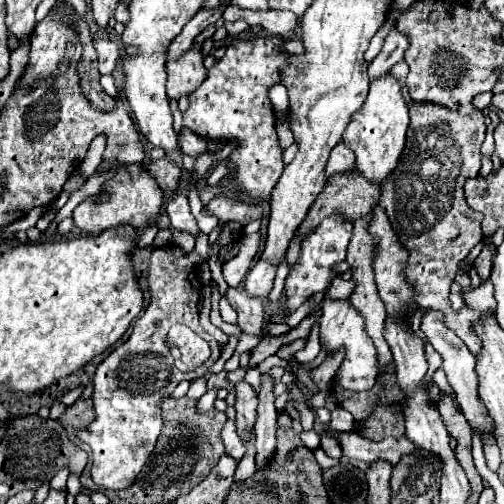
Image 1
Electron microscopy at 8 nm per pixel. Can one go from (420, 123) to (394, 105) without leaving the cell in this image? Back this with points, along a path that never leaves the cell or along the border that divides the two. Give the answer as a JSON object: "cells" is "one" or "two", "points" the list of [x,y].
{"cells":"two","points":[[380,185],[383,185],[383,182],[394,173],[399,160],[402,158],[410,124],[409,105],[406,98],[402,95],[399,81],[390,73]]}

